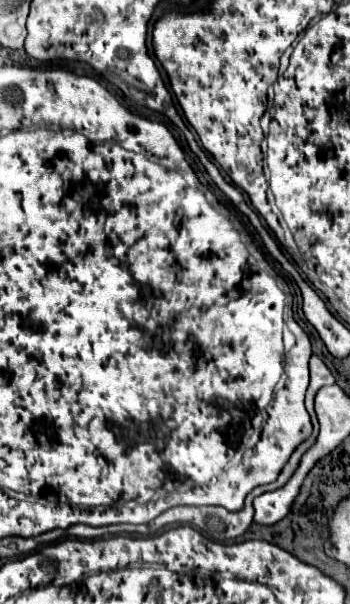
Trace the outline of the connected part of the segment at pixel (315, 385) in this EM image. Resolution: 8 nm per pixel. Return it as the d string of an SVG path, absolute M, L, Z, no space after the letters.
M316 355L310 357L310 387L308 391L318 391L324 385L332 385L334 383L334 375L330 373L330 369L324 365L322 359L318 359Z

